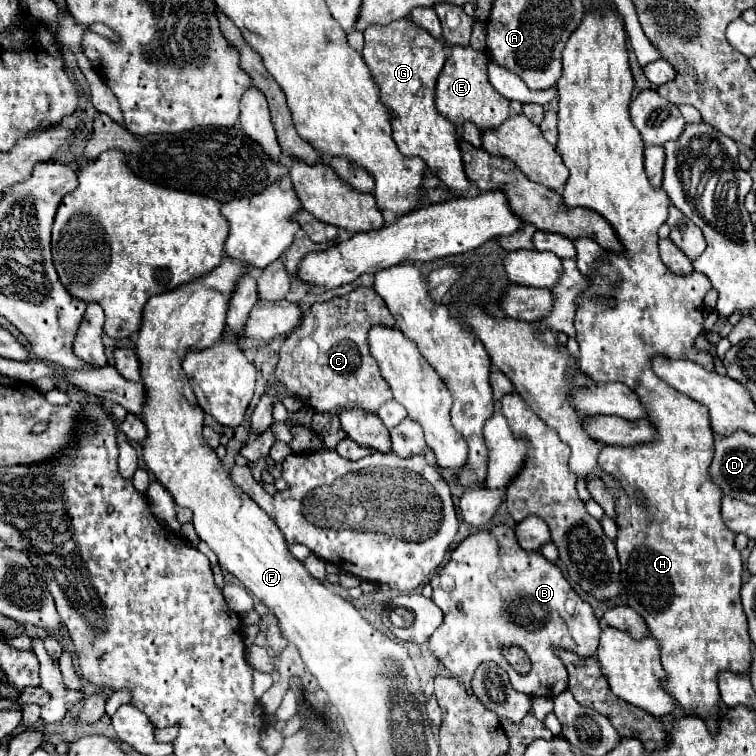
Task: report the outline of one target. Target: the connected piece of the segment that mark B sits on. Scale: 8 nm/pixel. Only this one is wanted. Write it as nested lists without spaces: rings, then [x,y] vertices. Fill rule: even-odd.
[[[494,526],[486,532],[476,532],[464,538],[454,552],[450,554],[450,560],[440,568],[440,572],[430,580],[432,586],[432,600],[438,608],[444,612],[444,622],[438,626],[434,636],[428,640],[428,650],[434,654],[434,658],[448,668],[450,674],[458,676],[466,692],[472,694],[470,680],[482,662],[496,662],[506,670],[510,676],[512,688],[534,698],[534,696],[548,696],[554,698],[560,692],[568,688],[568,672],[562,664],[562,660],[556,656],[554,648],[570,650],[582,658],[590,658],[598,650],[598,638],[600,638],[600,622],[596,620],[592,608],[588,602],[584,602],[568,584],[568,580],[562,576],[560,568],[552,562],[548,562],[540,552],[528,552],[522,550],[516,542],[514,530],[510,526]],[[500,646],[520,646],[526,650],[532,670],[528,676],[520,676],[504,658],[500,652]]]

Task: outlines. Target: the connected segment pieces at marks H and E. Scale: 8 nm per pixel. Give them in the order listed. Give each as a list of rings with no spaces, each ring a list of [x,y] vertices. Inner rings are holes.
[[[594,8],[594,12],[586,12],[586,16],[582,18],[582,24],[576,28],[576,32],[572,32],[570,40],[566,42],[566,48],[564,48],[564,56],[562,56],[562,62],[564,62],[564,70],[562,70],[562,78],[558,80],[558,98],[560,98],[560,106],[558,106],[558,142],[556,142],[556,152],[560,154],[564,166],[570,170],[570,178],[564,186],[564,194],[562,194],[562,200],[566,206],[584,206],[584,208],[590,208],[590,210],[596,210],[600,212],[600,216],[606,218],[606,222],[614,228],[620,244],[622,244],[622,252],[608,252],[608,258],[606,260],[598,260],[598,266],[596,266],[596,272],[600,276],[588,276],[588,288],[584,290],[584,294],[580,296],[578,302],[578,308],[576,308],[576,318],[574,318],[574,324],[576,324],[576,340],[578,340],[578,346],[580,346],[580,372],[588,378],[592,378],[594,382],[622,382],[626,384],[632,392],[636,392],[636,396],[640,398],[640,402],[644,404],[646,412],[648,412],[648,420],[650,424],[656,428],[656,440],[654,442],[648,442],[648,444],[638,444],[638,446],[604,446],[600,456],[598,456],[598,466],[604,474],[612,474],[624,488],[626,496],[618,496],[616,498],[616,526],[618,526],[618,534],[616,534],[616,548],[618,548],[618,558],[620,558],[620,564],[622,564],[622,576],[620,576],[620,582],[622,582],[622,590],[624,594],[628,596],[628,606],[634,608],[642,618],[644,622],[648,624],[648,630],[650,634],[658,640],[660,644],[660,660],[662,660],[662,666],[664,670],[668,672],[668,680],[666,680],[666,688],[670,692],[670,696],[686,710],[702,716],[708,726],[714,730],[716,728],[716,720],[718,720],[718,702],[720,702],[720,692],[718,692],[718,684],[716,684],[716,678],[718,678],[718,672],[722,670],[730,670],[730,672],[738,672],[738,674],[746,674],[748,668],[750,668],[750,662],[752,662],[752,642],[750,642],[750,636],[748,636],[748,624],[746,624],[746,616],[742,612],[742,604],[740,604],[740,586],[742,586],[742,570],[744,570],[744,564],[742,564],[742,556],[740,552],[734,548],[734,532],[730,532],[724,524],[722,524],[722,516],[720,516],[720,500],[722,500],[722,492],[720,492],[720,486],[712,480],[708,468],[712,464],[712,456],[714,456],[714,432],[712,432],[712,426],[710,426],[710,414],[708,414],[708,408],[704,408],[702,404],[694,402],[692,398],[676,392],[672,386],[664,384],[664,380],[660,380],[654,370],[652,370],[652,358],[654,356],[664,356],[664,358],[670,358],[670,360],[678,360],[678,358],[686,358],[686,360],[692,360],[700,366],[704,366],[706,370],[712,370],[714,368],[714,360],[710,354],[706,352],[700,352],[694,348],[694,340],[702,334],[702,304],[704,304],[704,296],[706,292],[712,288],[712,284],[706,280],[706,276],[702,272],[692,272],[688,276],[678,276],[678,274],[672,274],[660,260],[658,256],[658,230],[666,218],[668,218],[668,206],[670,206],[670,200],[666,196],[666,192],[662,188],[652,188],[652,184],[648,182],[648,176],[646,176],[646,170],[644,170],[644,142],[642,142],[642,136],[640,132],[636,132],[636,128],[632,126],[630,122],[630,114],[628,114],[628,106],[630,106],[630,96],[632,96],[632,90],[634,90],[634,80],[632,80],[632,72],[630,72],[630,66],[628,66],[628,50],[626,50],[626,32],[624,32],[624,24],[622,20],[618,18],[618,14],[610,8],[604,8],[604,10],[598,10]],[[606,298],[614,298],[616,304],[614,308],[608,306],[604,300]],[[636,492],[642,492],[642,500],[638,496],[634,496]]]
[[[452,46],[452,54],[448,56],[436,84],[436,108],[438,112],[448,118],[454,126],[460,126],[464,122],[476,124],[476,128],[492,130],[498,128],[506,118],[510,110],[510,100],[498,94],[492,84],[488,82],[486,74],[486,58],[482,52],[474,48],[462,48]]]

